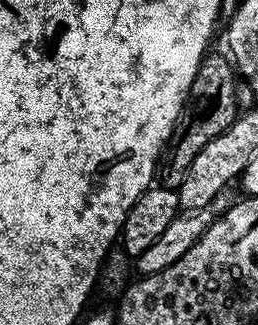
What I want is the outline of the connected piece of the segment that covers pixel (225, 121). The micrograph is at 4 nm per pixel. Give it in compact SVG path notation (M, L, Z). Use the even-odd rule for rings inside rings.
M208 53L202 58L202 64L196 69L196 77L192 81L192 89L186 98L186 105L182 108L182 115L166 148L158 159L156 179L161 186L177 188L184 181L184 173L188 173L188 165L192 165L196 153L212 141L212 137L220 137L224 129L233 125L240 114L240 104L236 98L236 68L225 54L214 55Z

